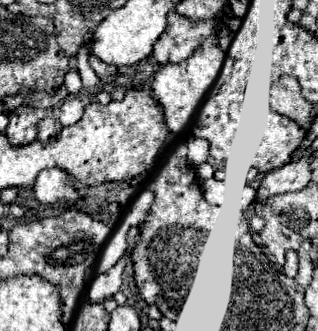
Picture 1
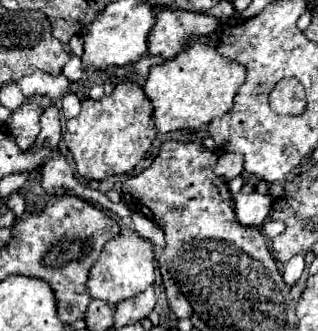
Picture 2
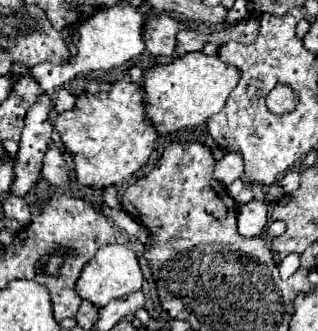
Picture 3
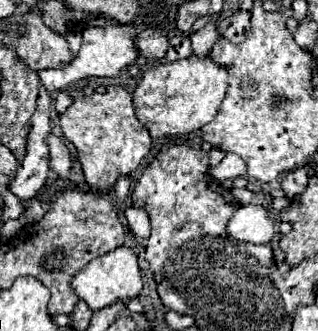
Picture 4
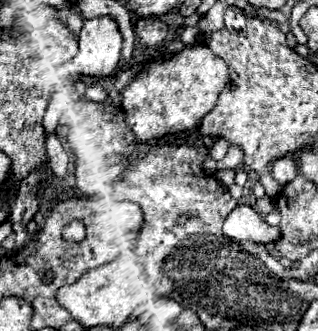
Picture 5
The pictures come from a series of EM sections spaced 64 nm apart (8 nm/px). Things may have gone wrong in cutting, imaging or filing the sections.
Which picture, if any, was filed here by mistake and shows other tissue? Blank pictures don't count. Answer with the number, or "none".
none

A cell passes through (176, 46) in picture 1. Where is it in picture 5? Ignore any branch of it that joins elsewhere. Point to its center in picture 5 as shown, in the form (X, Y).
(152, 34)

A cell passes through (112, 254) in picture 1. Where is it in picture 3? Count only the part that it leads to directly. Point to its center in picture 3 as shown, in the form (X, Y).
(116, 272)

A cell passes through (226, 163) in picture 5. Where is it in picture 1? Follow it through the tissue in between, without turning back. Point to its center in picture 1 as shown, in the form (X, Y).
(199, 149)

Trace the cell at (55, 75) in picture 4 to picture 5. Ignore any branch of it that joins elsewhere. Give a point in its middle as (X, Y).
(100, 43)

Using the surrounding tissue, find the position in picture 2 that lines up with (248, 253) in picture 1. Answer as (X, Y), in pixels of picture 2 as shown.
(250, 260)

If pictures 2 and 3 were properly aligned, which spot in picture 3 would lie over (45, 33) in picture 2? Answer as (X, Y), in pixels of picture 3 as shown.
(45, 28)

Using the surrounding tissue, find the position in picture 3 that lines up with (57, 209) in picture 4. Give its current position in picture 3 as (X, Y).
(47, 212)

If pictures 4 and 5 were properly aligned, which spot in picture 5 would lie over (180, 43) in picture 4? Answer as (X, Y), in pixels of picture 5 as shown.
(184, 27)

